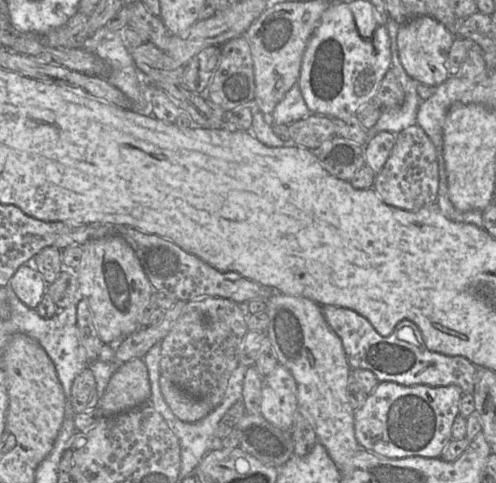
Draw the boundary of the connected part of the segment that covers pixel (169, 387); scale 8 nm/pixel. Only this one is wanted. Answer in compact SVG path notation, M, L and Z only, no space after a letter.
M160 375L161 393L174 415L183 422L194 423L207 416L213 408L174 385L165 375Z

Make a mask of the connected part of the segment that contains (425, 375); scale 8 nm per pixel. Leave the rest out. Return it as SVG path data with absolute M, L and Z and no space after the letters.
M333 305L321 306L323 316L330 328L340 337L348 363L352 369L371 371L379 382L391 381L403 386L427 385L431 387L457 385L463 393L473 393L477 367L463 356L448 356L427 349L419 328L410 320L397 324L390 336L381 336L371 323L356 311Z

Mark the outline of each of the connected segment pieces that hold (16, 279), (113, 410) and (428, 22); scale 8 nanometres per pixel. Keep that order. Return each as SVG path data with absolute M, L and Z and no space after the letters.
M24 264L13 275L9 286L27 307L36 309L47 291L48 284L38 270Z
M133 359L120 365L111 376L96 408L106 416L113 416L149 403L150 397L147 366L143 359Z
M429 15L418 16L401 25L397 35L399 58L405 72L412 79L427 86L438 87L449 74L446 61L455 36Z

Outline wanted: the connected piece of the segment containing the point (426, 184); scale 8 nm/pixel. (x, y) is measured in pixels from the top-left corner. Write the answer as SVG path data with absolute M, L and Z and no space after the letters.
M419 125L409 126L396 135L391 153L375 177L373 189L385 204L417 211L436 202L438 188L439 168L435 145Z

